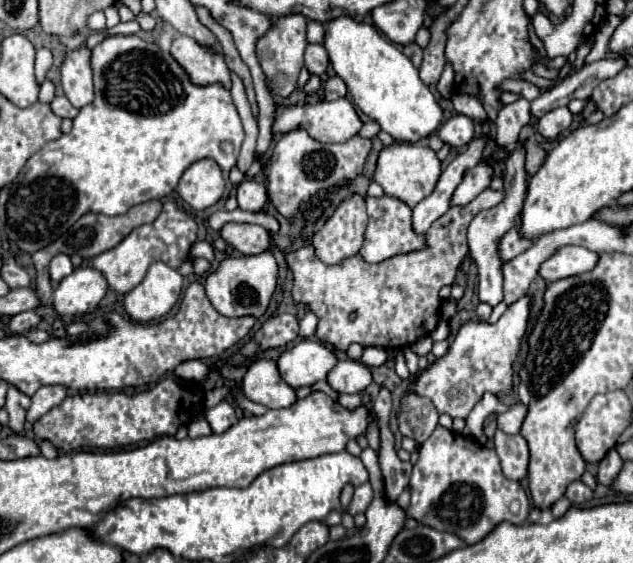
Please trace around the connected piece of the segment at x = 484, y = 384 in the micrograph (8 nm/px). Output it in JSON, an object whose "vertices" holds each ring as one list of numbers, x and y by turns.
{"vertices":[[523,296,521,300,511,304,495,324,479,320,465,322,451,342,449,352,435,364,431,364,429,370,419,374,419,378,415,380,415,392,419,392,419,396,427,396,435,404,439,414,447,412,451,418,467,418,483,392,509,394,513,380,511,364,519,352,519,344,527,328,529,300,529,296]]}

